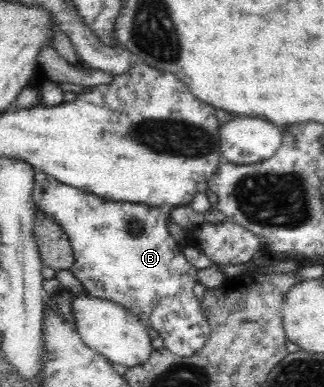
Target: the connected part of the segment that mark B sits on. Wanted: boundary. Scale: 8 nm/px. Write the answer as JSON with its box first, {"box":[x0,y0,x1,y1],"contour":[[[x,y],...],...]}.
{"box":[32,171,211,357],"contour":[[[41,171],[34,175],[32,197],[34,206],[51,215],[69,237],[74,263],[68,269],[81,280],[87,294],[111,300],[129,309],[142,320],[146,328],[159,332],[165,350],[174,356],[188,357],[201,351],[209,338],[211,327],[202,311],[202,302],[194,293],[194,286],[198,283],[198,268],[190,262],[190,252],[171,236],[167,225],[170,218],[167,209],[105,200],[80,188],[58,182]]]}

